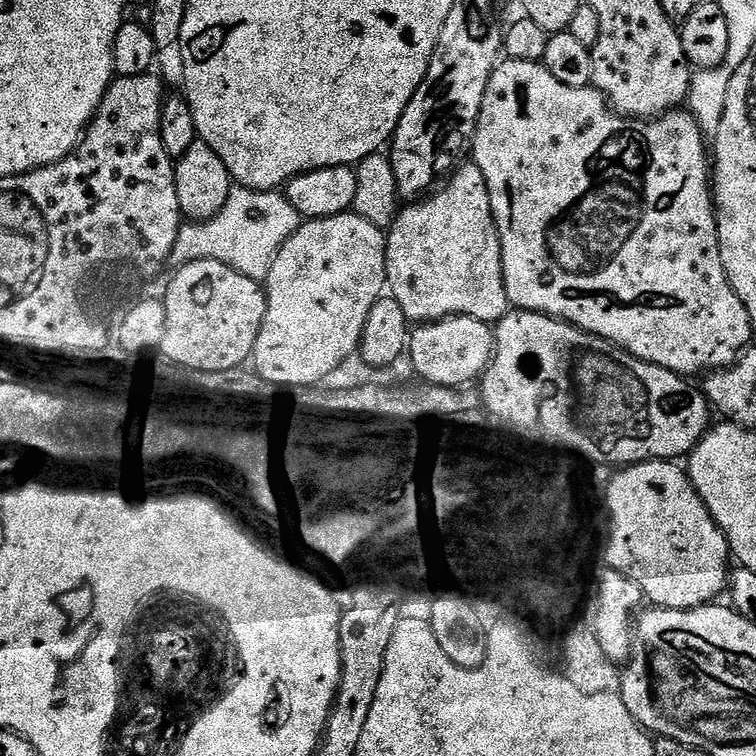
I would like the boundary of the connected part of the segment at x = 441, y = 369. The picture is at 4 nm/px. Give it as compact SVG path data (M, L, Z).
M448 316L444 320L413 327L406 353L411 361L411 371L417 372L423 383L463 389L483 377L495 347L493 325L484 324L473 316Z

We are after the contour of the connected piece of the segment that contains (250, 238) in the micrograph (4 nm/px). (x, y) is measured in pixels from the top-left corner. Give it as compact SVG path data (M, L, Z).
M233 187L226 206L214 218L183 225L174 242L171 263L179 266L195 260L217 260L252 280L267 281L270 266L278 258L278 250L300 228L302 218L288 201L287 195L275 192L255 192Z

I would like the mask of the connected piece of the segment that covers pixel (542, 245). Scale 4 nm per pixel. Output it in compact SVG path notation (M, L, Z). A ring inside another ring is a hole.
M507 58L501 59L499 63L497 63L495 70L490 74L490 82L486 86L486 94L482 98L482 110L478 114L476 132L472 136L470 160L471 163L478 166L478 170L482 170L482 178L486 178L486 190L490 194L490 206L492 207L494 222L498 230L498 238L502 246L504 285L506 286L509 305L511 305L513 309L522 312L541 312L547 316L553 316L556 320L564 320L567 324L578 326L590 334L600 336L603 340L608 340L612 344L618 345L620 348L625 348L631 356L637 356L639 360L657 364L685 378L696 378L692 376L698 375L697 377L699 377L701 374L715 372L718 368L732 367L732 365L736 363L736 359L740 356L740 353L745 351L745 349L753 343L752 332L754 332L754 326L750 322L746 306L742 306L738 294L730 286L728 275L726 274L724 263L722 262L720 239L718 238L718 230L716 229L714 192L710 187L710 156L709 153L708 156L704 153L704 144L706 144L706 138L700 133L700 127L696 125L696 119L692 116L691 112L687 110L665 112L663 116L649 120L621 116L620 113L608 103L606 97L604 97L597 88L591 86L587 88L562 86L562 82L558 82L558 78L554 78L554 74L550 74L550 70L546 70L543 63L540 62L522 62L521 60L509 60Z

